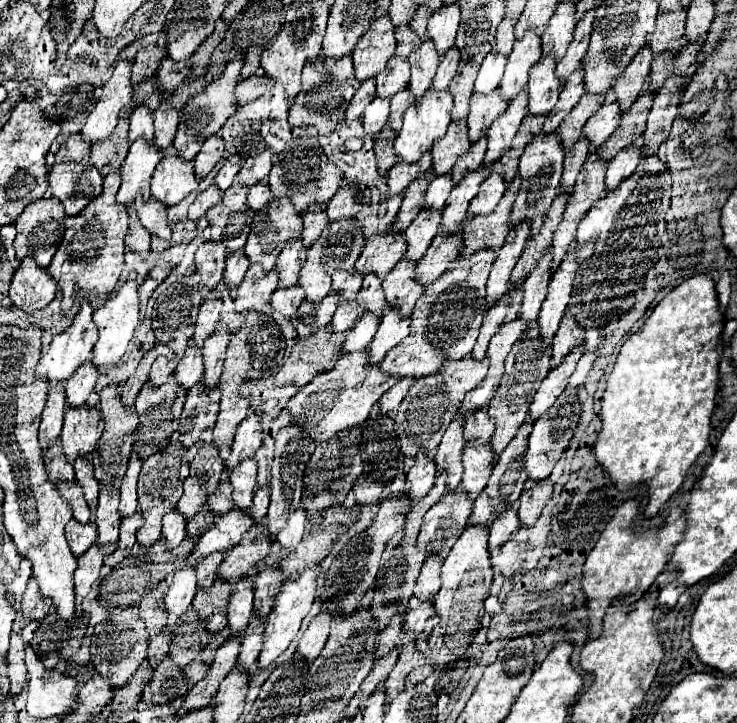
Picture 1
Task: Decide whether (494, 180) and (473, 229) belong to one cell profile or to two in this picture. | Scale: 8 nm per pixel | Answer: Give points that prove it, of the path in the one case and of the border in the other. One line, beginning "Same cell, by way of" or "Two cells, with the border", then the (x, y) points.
Two cells, with the border (470, 216), (491, 214), (492, 210), (496, 209), (496, 206), (500, 203), (502, 196), (505, 194), (505, 191), (507, 190), (507, 185)

